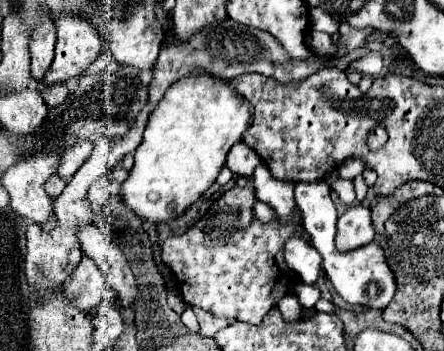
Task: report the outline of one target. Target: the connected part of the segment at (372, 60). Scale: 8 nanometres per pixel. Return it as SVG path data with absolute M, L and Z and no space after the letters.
M372 52L359 60L353 61L351 65L363 74L378 75L376 72L379 72L383 66L383 57Z

